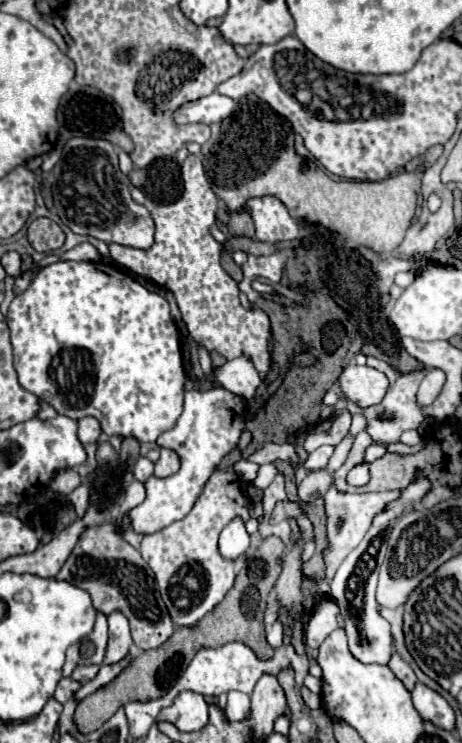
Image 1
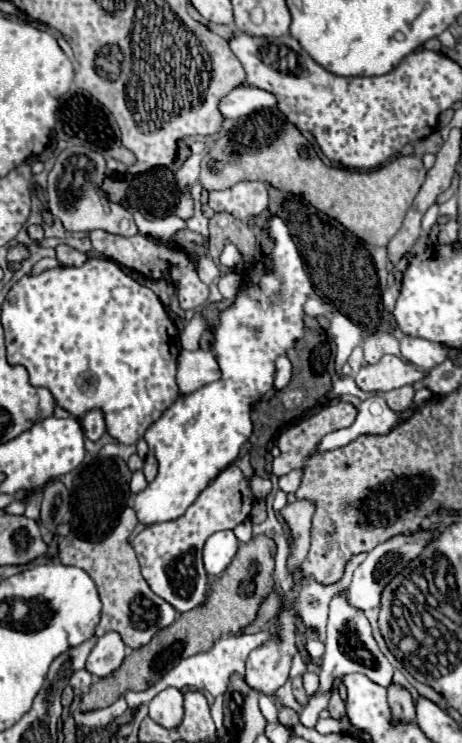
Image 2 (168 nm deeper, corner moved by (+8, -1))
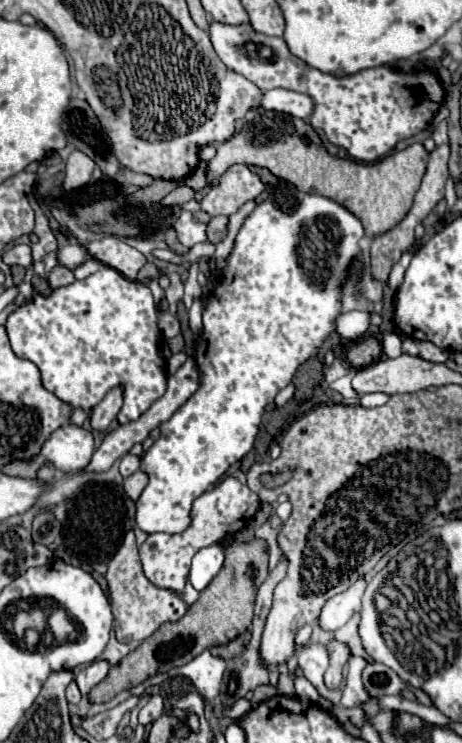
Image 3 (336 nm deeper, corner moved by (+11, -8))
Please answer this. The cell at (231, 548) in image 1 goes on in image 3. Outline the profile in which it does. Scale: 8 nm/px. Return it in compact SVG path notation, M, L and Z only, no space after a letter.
M215 544L215 546L207 546L199 550L191 562L189 584L201 592L217 576L221 566L223 566L223 548L221 546Z

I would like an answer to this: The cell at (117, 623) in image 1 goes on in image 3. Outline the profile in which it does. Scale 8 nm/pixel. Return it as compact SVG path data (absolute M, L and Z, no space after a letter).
M95 660L93 664L85 666L85 668L75 676L75 682L77 682L81 694L87 696L87 694L91 692L91 688L93 688L95 684L99 684L99 682L107 676L107 672L109 672L109 664L103 662L103 660Z

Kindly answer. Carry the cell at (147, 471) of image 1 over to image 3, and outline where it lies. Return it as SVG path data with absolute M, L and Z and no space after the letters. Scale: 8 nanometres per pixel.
M125 454L125 456L121 458L119 470L121 470L121 476L123 476L123 478L131 476L133 472L137 472L137 470L139 470L139 456L133 456L133 454Z

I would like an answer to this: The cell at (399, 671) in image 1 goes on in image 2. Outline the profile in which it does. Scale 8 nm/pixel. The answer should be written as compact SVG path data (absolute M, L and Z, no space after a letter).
M392 683L392 687L388 687L388 703L390 703L392 715L396 719L402 719L402 721L408 721L408 723L416 719L416 709L414 709L412 695L402 685Z

